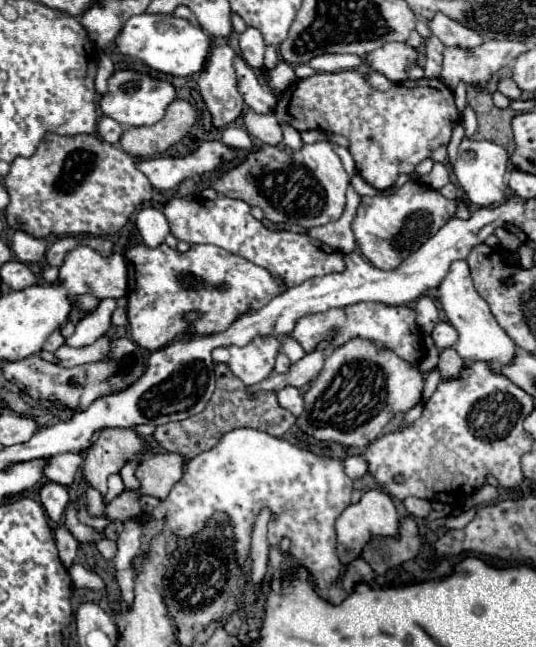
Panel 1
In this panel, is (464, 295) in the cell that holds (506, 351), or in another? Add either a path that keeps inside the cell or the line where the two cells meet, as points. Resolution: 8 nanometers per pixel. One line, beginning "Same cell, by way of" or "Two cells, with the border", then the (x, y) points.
Same cell, by way of (478, 320)

